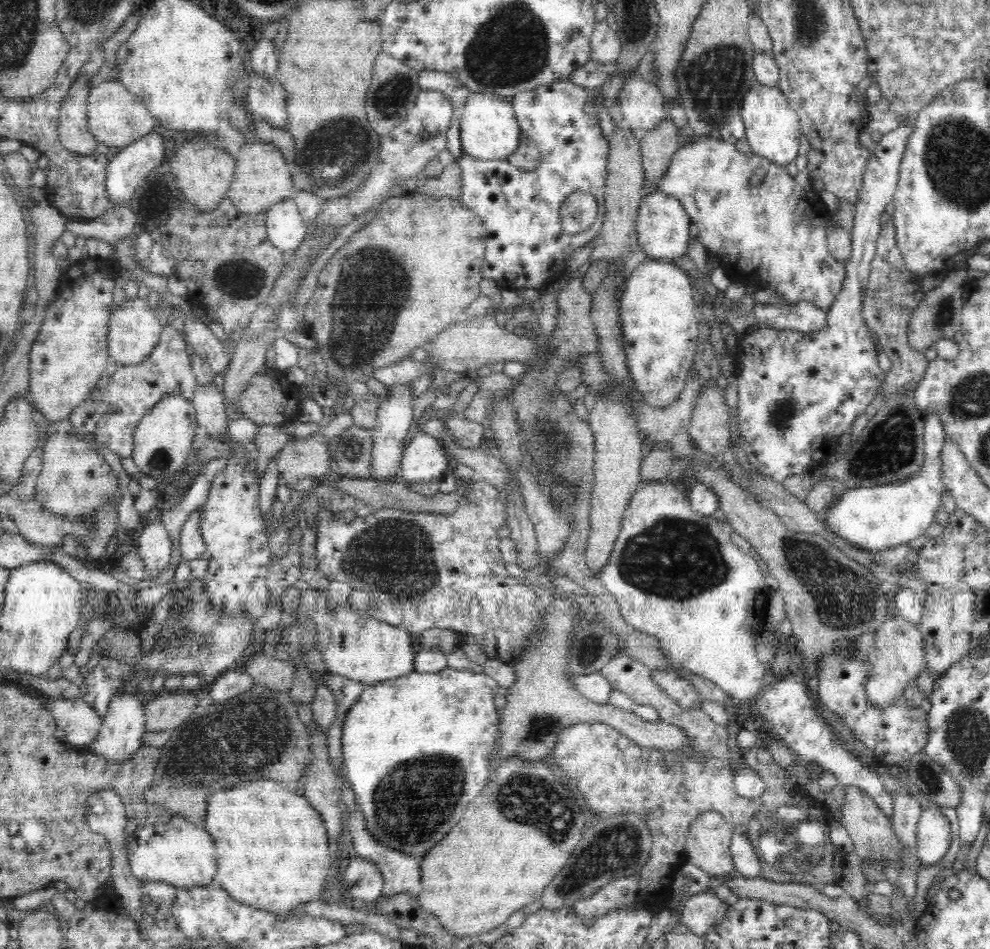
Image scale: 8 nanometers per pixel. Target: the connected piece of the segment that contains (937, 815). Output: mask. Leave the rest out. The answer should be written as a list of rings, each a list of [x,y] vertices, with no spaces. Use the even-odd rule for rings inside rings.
[[[924,810],[917,826],[917,856],[922,867],[935,865],[948,852],[951,840],[950,822],[940,810]]]

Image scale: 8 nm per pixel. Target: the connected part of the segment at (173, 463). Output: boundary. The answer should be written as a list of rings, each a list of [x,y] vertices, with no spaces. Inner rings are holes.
[[[168,395],[154,405],[136,425],[133,432],[132,458],[140,472],[156,480],[183,472],[193,450],[197,423],[192,401],[180,395]]]

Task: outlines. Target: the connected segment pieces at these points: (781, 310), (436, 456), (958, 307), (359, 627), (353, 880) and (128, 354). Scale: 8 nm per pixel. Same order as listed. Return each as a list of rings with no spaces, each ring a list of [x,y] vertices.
[[[810,302],[762,305],[753,309],[757,322],[772,329],[793,329],[801,334],[820,331],[827,325],[827,311]]]
[[[420,430],[411,438],[403,452],[400,474],[408,484],[441,480],[454,464],[444,447]]]
[[[965,269],[950,273],[936,288],[928,291],[915,309],[908,324],[908,345],[912,351],[926,353],[926,351],[940,340],[953,340],[960,331],[963,318],[965,286],[968,283]]]
[[[308,589],[300,594],[296,606],[297,624],[308,620],[315,624],[315,648],[322,655],[325,670],[365,685],[404,676],[413,671],[415,653],[413,635],[402,628],[378,620],[344,605],[337,611],[328,607],[326,592]]]
[[[352,857],[342,881],[352,903],[361,905],[382,896],[383,876],[380,869],[361,857]]]
[[[137,297],[135,300],[124,300],[122,306],[114,310],[110,318],[108,332],[108,352],[111,361],[118,366],[138,365],[145,362],[150,352],[159,344],[163,327],[156,319],[155,312],[148,300]]]

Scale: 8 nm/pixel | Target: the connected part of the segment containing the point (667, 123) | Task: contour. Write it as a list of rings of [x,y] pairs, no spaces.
[[[668,116],[660,122],[660,126],[646,132],[640,139],[641,159],[645,174],[644,194],[657,190],[659,178],[670,166],[674,153],[680,146],[678,131]]]

